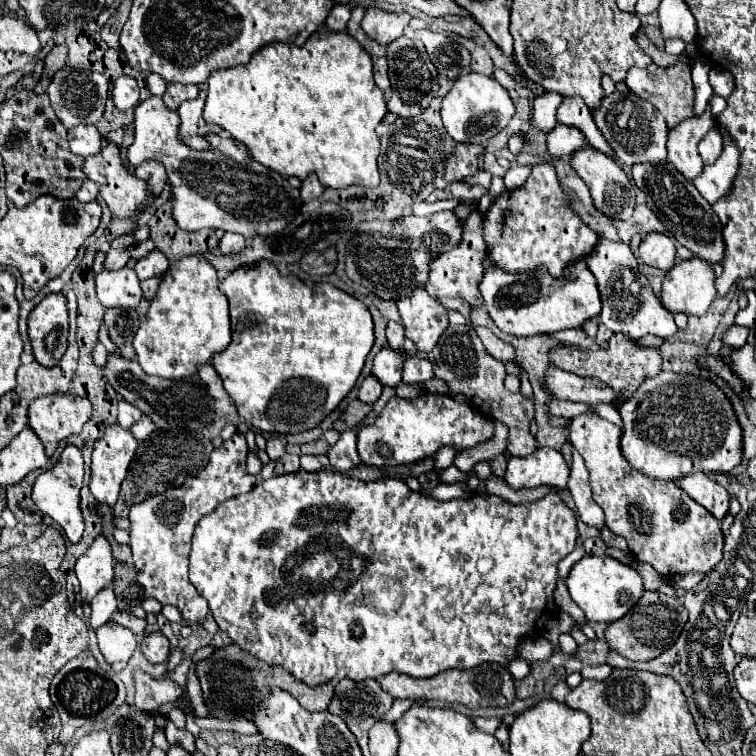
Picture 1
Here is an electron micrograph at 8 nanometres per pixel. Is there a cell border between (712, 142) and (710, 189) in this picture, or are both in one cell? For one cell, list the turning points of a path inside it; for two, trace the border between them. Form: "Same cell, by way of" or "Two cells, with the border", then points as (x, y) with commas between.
Two cells, with the border (704, 164), (713, 164), (719, 158), (719, 155), (721, 155), (723, 150), (724, 135)

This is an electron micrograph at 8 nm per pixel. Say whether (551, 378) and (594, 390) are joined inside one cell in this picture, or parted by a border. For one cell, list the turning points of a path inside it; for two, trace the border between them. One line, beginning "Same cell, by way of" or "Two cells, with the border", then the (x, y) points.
Same cell, by way of (580, 394)

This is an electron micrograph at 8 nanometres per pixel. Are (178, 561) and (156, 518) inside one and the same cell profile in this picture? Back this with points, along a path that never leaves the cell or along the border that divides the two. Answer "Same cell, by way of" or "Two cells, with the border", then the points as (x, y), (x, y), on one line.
Same cell, by way of (155, 543)

